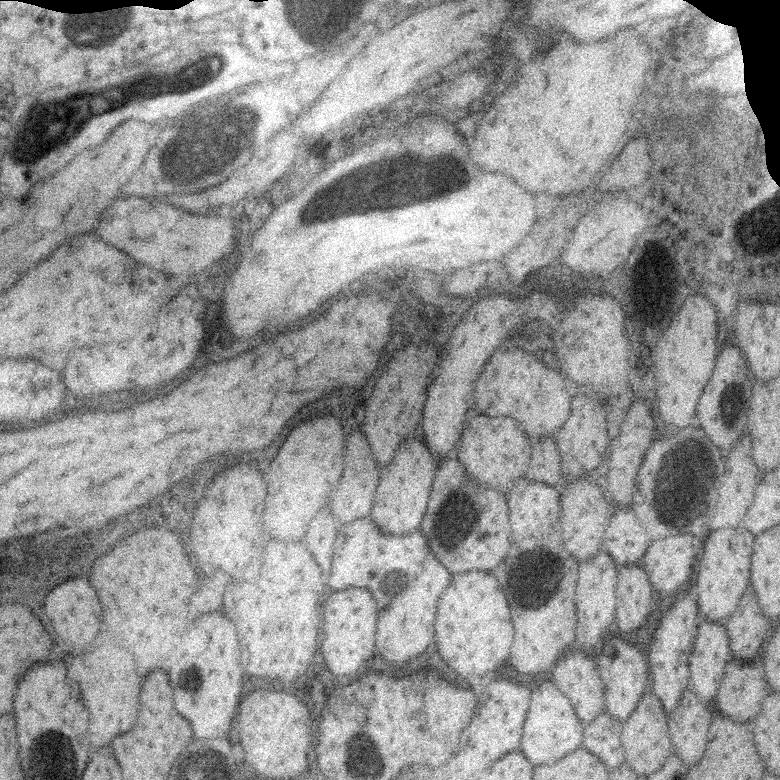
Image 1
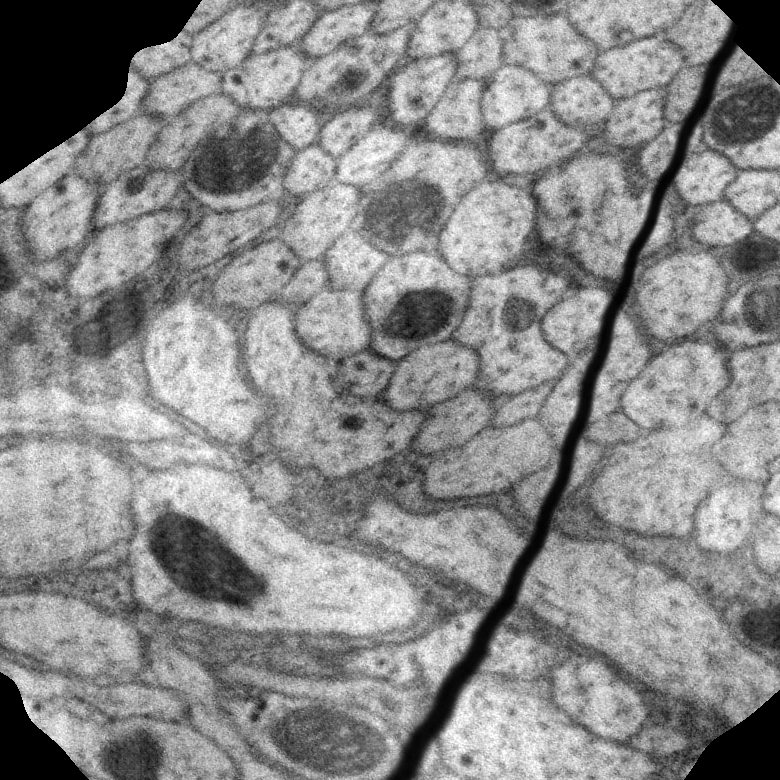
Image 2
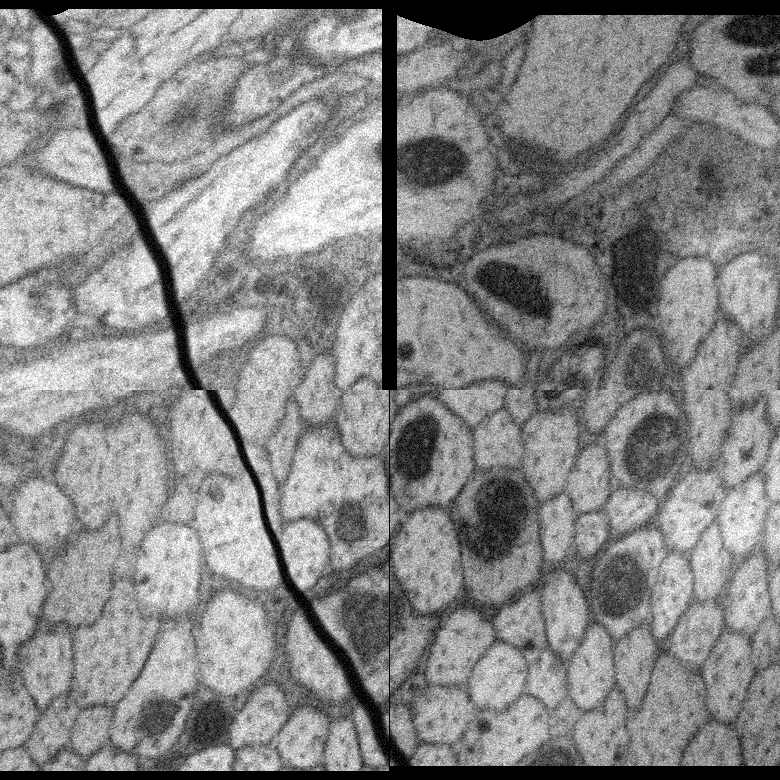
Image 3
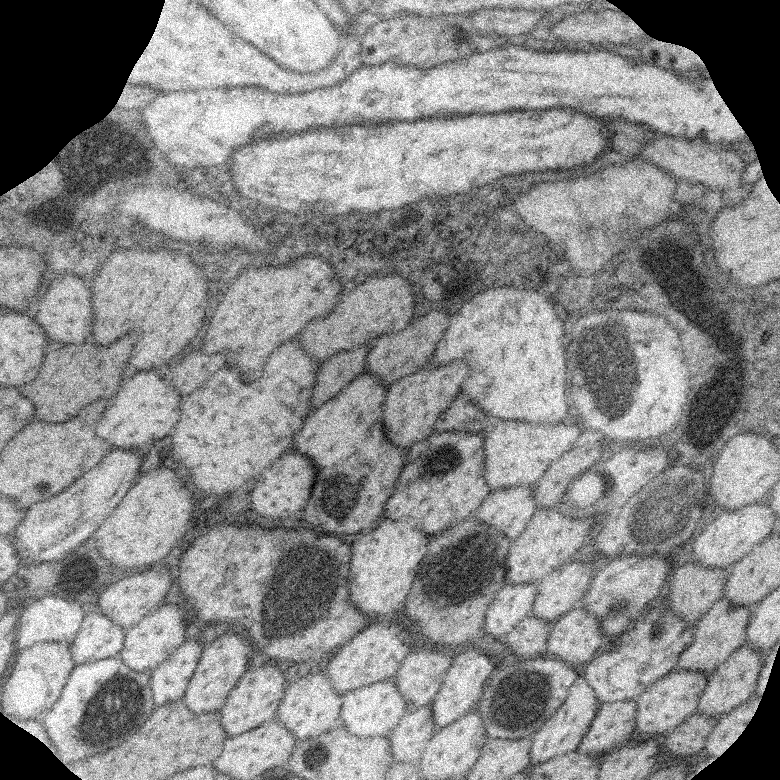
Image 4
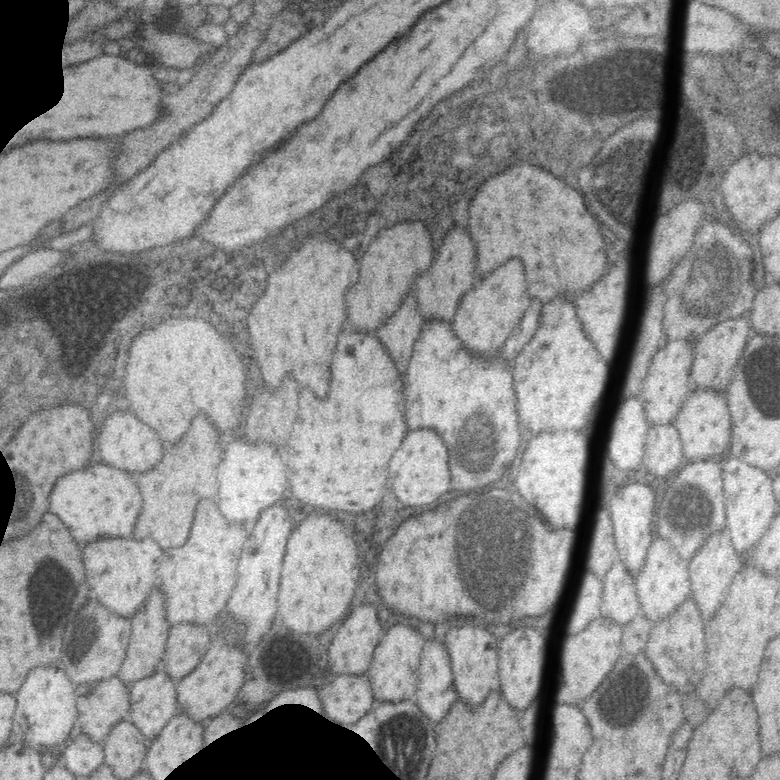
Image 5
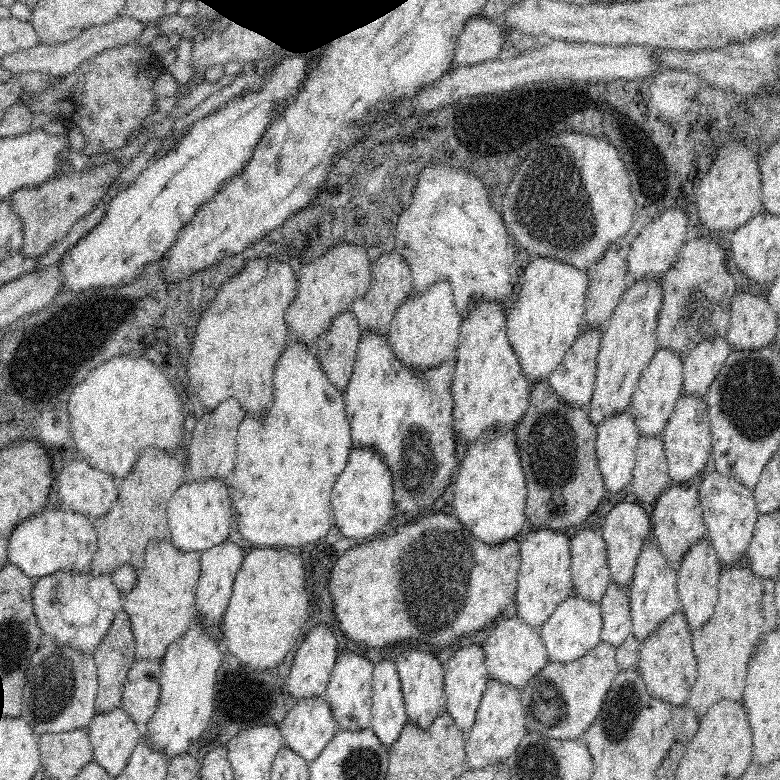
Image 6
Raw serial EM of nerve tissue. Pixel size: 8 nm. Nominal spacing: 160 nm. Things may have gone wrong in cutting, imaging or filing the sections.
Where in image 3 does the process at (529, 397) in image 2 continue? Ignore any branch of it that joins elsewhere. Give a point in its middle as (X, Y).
(282, 447)

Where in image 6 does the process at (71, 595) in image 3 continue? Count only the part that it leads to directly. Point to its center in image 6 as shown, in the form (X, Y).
(140, 515)

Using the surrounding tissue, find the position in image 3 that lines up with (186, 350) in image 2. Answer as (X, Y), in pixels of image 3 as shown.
(566, 312)

